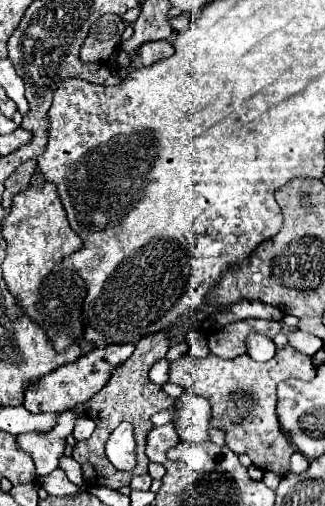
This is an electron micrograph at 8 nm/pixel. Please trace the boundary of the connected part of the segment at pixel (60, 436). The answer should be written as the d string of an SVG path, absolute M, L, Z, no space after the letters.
M80 407L58 415L56 425L48 433L34 431L34 433L24 433L24 435L16 437L22 451L26 451L32 457L32 461L36 465L36 473L40 477L44 477L60 467L60 459L66 449L66 437L70 435L68 431L72 431L78 421L78 411L80 411Z

